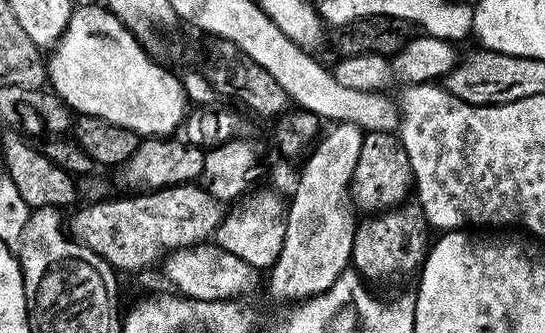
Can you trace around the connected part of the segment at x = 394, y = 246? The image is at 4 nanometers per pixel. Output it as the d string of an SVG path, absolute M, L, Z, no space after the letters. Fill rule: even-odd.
M404 201L390 211L380 211L364 219L367 220L364 223L362 220L355 228L350 262L350 266L364 280L384 279L391 283L406 275L414 276L422 268L429 250L429 224L418 202Z

